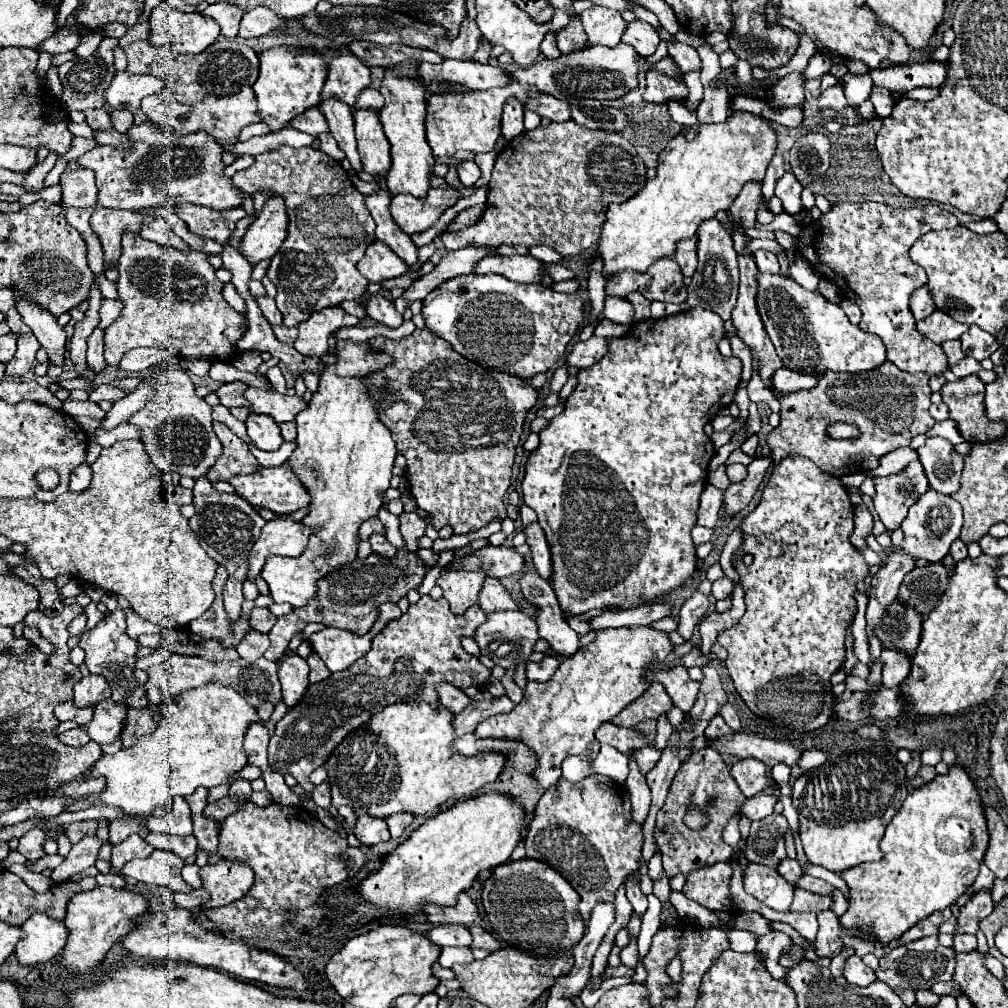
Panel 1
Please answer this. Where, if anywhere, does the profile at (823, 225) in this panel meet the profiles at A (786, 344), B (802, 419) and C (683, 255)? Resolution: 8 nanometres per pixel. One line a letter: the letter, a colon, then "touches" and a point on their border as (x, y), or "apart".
A: touches (876, 336)
B: touches (907, 371)
C: apart

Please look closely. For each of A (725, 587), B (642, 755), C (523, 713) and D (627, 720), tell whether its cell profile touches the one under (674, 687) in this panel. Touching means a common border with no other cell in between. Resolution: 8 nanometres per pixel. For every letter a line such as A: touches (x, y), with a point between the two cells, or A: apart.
A: apart
B: apart
C: touches (655, 671)
D: touches (665, 689)

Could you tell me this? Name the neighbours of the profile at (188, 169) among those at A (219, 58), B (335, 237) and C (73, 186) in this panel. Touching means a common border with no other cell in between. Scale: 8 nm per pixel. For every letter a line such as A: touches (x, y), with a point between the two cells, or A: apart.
A: touches (185, 134)
B: touches (235, 184)
C: touches (94, 178)

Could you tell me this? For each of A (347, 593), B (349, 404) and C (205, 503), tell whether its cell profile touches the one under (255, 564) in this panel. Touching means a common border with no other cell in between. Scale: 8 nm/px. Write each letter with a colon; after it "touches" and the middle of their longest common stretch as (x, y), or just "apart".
A: apart
B: touches (288, 555)
C: touches (251, 549)

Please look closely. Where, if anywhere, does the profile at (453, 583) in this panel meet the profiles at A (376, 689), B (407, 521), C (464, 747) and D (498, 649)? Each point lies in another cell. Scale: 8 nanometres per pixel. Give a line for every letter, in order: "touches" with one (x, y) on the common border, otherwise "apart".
A: touches (452, 611)
B: apart
C: apart
D: apart

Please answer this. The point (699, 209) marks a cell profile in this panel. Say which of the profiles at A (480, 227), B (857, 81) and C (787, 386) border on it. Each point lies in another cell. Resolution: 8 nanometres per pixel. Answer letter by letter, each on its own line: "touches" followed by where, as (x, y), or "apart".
A: touches (617, 202)
B: apart
C: apart

